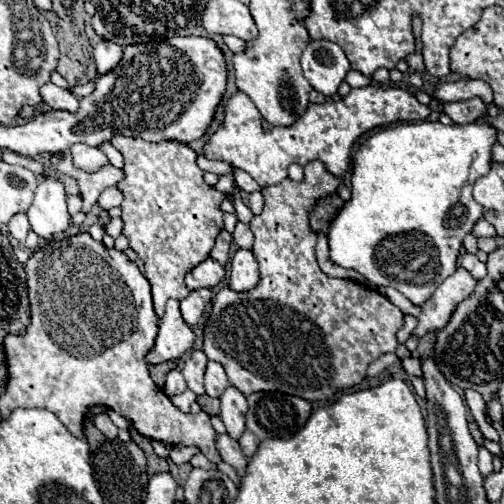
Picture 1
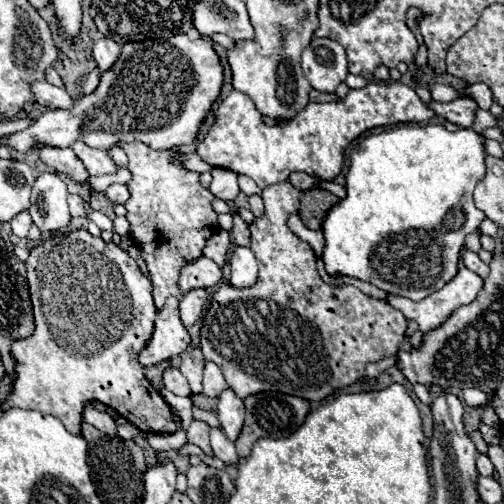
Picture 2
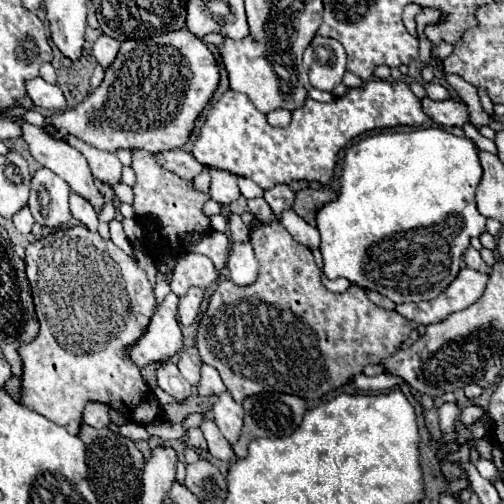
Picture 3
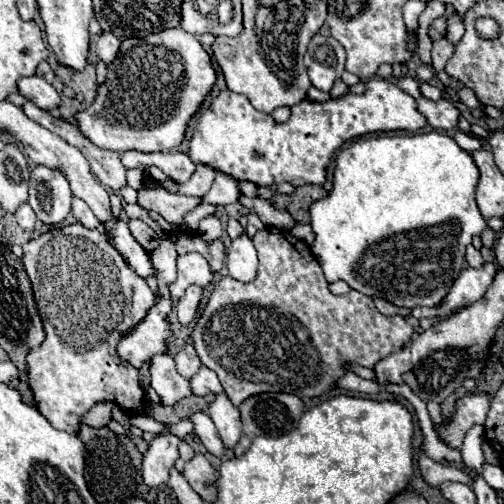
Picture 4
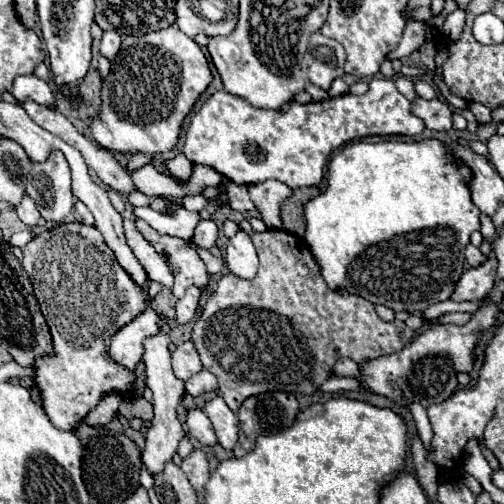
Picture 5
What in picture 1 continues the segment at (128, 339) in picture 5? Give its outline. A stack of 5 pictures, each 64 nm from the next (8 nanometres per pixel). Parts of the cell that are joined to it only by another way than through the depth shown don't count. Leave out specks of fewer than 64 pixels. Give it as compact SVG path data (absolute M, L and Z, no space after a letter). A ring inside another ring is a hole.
M168 300L164 316L158 320L158 336L152 350L146 354L148 364L160 364L180 358L194 344L194 332L184 324L178 302Z

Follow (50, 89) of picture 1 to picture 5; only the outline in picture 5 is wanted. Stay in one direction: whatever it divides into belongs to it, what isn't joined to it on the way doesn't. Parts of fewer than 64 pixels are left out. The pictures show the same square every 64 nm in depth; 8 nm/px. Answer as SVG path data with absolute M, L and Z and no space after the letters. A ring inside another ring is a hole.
M18 76L12 84L12 96L24 104L28 100L42 104L42 106L52 106L54 104L54 92L50 90L50 86L36 78L36 76Z

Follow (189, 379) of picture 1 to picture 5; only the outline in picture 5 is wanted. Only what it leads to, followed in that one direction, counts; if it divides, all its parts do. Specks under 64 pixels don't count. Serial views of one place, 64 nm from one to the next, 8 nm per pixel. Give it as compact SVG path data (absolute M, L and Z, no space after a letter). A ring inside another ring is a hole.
M182 342L174 348L172 368L174 368L176 378L180 378L180 380L188 380L190 376L194 376L196 372L200 372L204 368L198 352L194 348L194 342Z

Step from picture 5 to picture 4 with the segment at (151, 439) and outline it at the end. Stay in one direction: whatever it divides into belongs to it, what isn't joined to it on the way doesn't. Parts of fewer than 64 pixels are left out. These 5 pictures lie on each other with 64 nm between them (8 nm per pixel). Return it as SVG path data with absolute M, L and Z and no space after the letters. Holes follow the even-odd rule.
M154 354L150 358L150 386L160 396L162 406L174 406L184 396L190 396L190 384L176 372L170 354ZM164 424L164 430L152 438L148 452L142 460L144 484L152 488L152 492L146 494L148 502L156 500L158 486L168 480L168 470L174 466L178 458L178 444L180 438L170 432L170 424Z

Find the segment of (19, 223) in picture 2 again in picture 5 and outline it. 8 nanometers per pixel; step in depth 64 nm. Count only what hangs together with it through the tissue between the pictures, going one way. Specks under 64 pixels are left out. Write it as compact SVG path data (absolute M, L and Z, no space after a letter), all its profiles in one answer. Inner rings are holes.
M26 194L26 196L22 198L22 202L16 206L16 212L18 212L20 220L22 220L26 226L30 226L30 228L34 228L36 222L40 220L38 206L36 206L36 202L34 202L28 194Z

